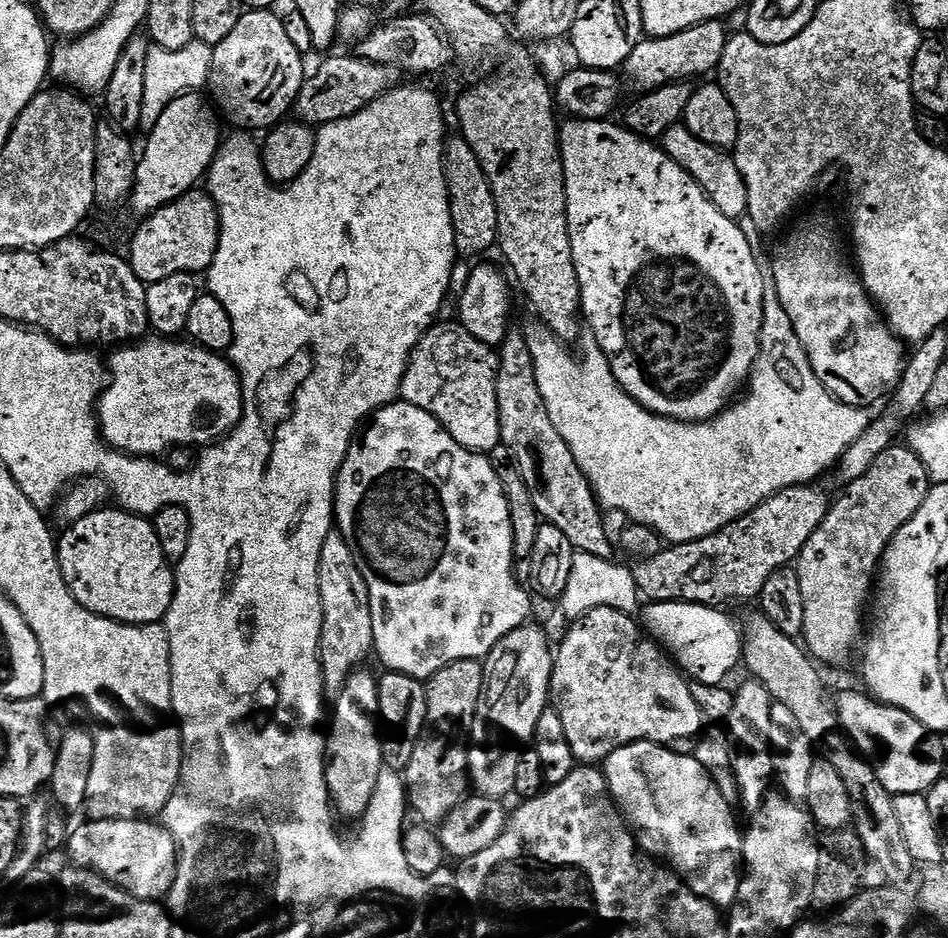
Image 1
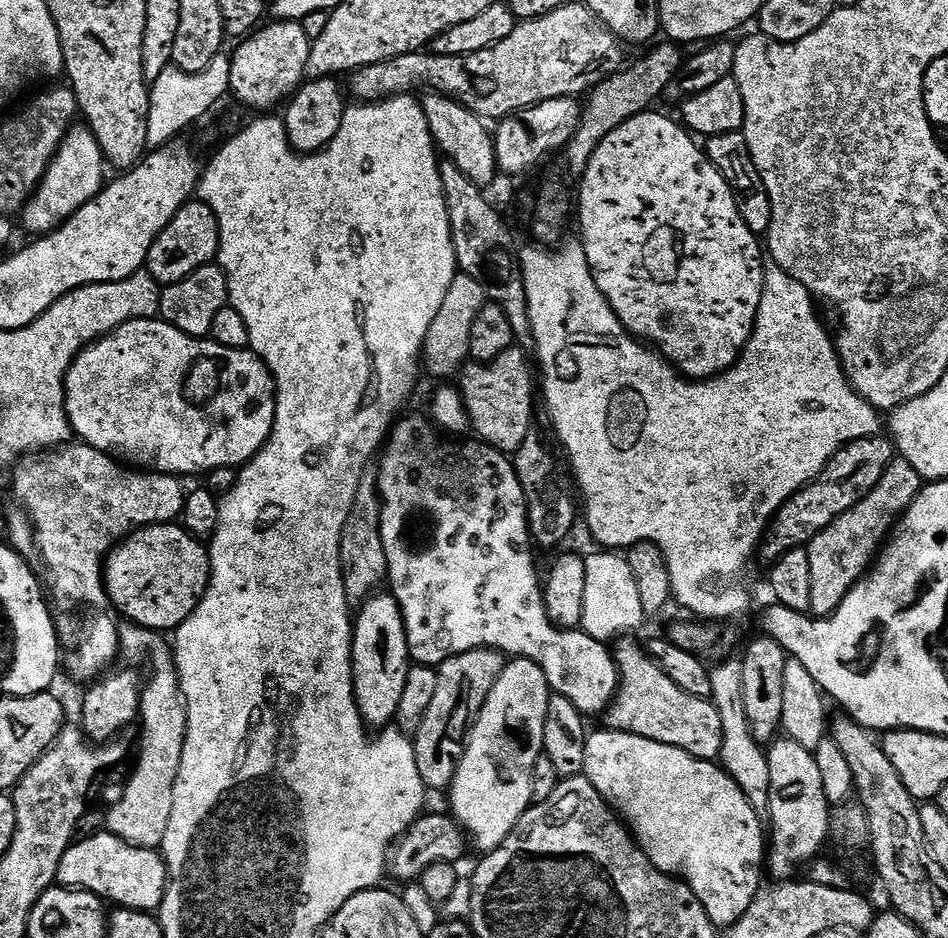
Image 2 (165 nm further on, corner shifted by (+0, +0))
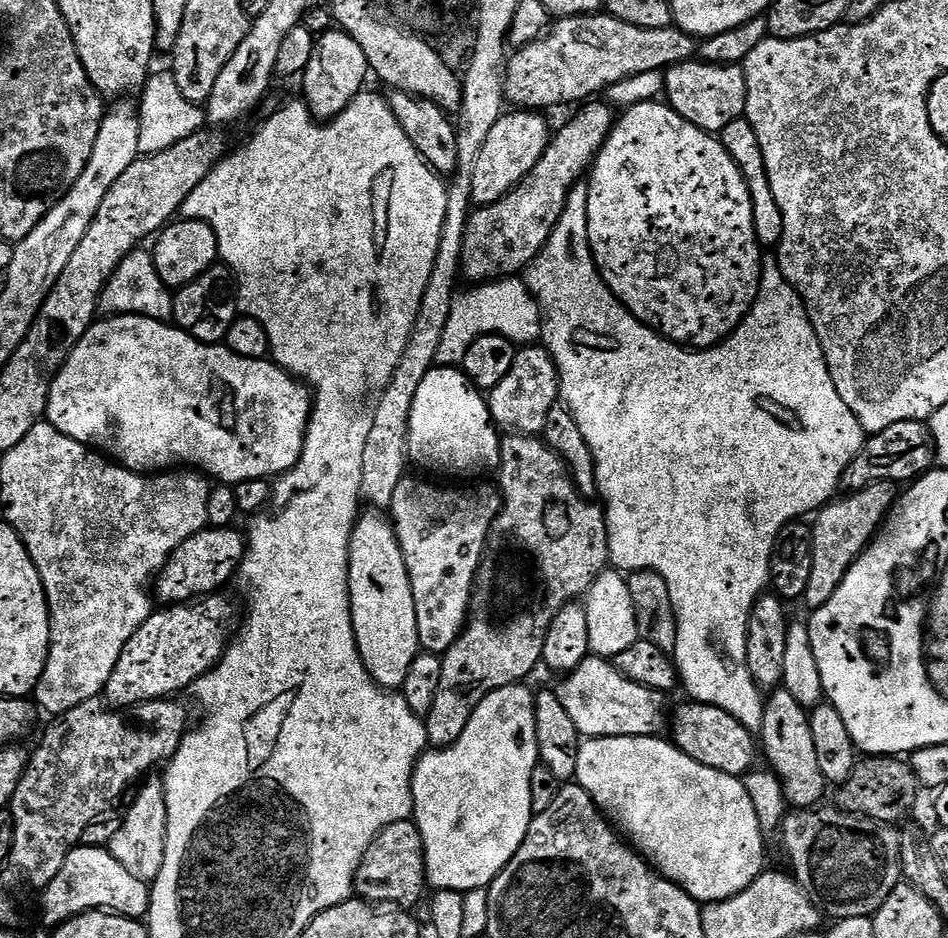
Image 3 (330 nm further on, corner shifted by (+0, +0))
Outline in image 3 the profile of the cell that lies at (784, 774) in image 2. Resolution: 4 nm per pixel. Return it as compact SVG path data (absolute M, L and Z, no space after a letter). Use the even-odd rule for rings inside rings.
M776 690L767 697L764 705L764 721L758 733L762 756L769 760L771 771L784 785L785 801L793 809L807 810L821 803L826 789L822 769L818 767L818 753L814 746L814 734L810 734L809 709L803 708L794 694Z

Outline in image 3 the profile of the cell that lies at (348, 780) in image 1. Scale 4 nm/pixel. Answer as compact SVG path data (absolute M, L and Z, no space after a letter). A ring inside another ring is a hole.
M372 510L366 512L352 527L348 551L348 589L352 599L352 625L356 635L356 648L360 652L370 678L374 678L378 687L400 690L406 682L410 662L414 662L414 658L422 651L418 638L418 614L414 610L414 590L408 577L406 562L396 537L395 527L385 517L385 521L380 517L383 515Z

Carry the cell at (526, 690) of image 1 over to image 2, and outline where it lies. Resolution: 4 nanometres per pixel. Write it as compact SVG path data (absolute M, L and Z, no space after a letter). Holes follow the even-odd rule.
M512 658L505 663L494 690L486 698L479 716L475 717L464 745L464 757L452 780L451 815L465 833L481 848L481 853L493 852L522 818L522 814L533 803L532 775L538 758L544 751L544 727L550 689L546 674L533 660Z

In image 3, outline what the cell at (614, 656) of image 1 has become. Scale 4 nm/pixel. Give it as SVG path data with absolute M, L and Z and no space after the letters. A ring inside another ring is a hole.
M687 703L670 716L670 736L676 747L682 750L682 754L694 758L694 762L702 762L702 766L710 766L710 770L741 778L757 767L758 740L749 728L742 726L738 718L730 718L730 714L726 714L726 710L718 706Z

